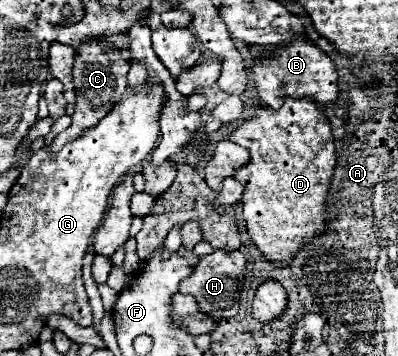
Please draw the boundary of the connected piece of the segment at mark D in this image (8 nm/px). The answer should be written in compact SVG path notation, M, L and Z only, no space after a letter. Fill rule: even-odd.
M286 97L280 109L252 107L252 115L228 139L250 151L250 161L232 175L244 185L242 215L248 235L266 259L288 263L310 237L324 231L324 203L336 165L330 123L312 99Z

